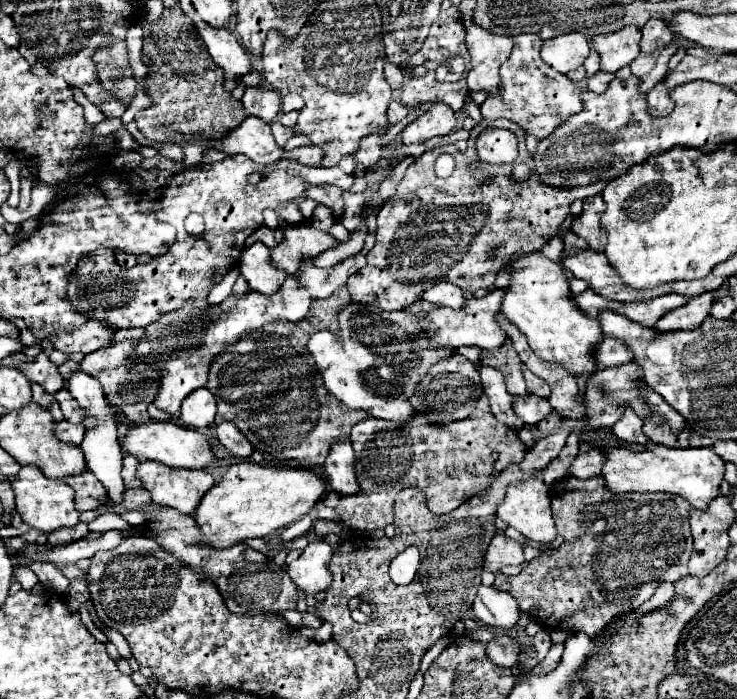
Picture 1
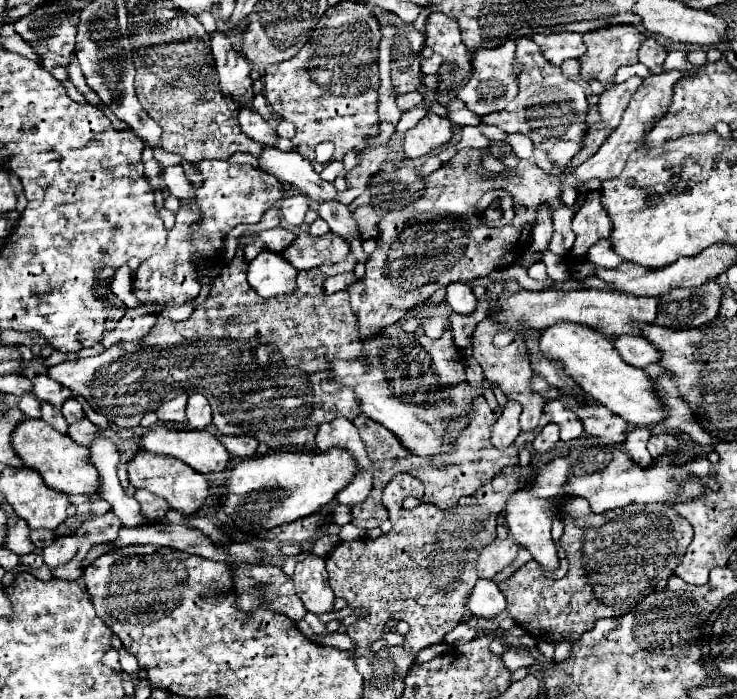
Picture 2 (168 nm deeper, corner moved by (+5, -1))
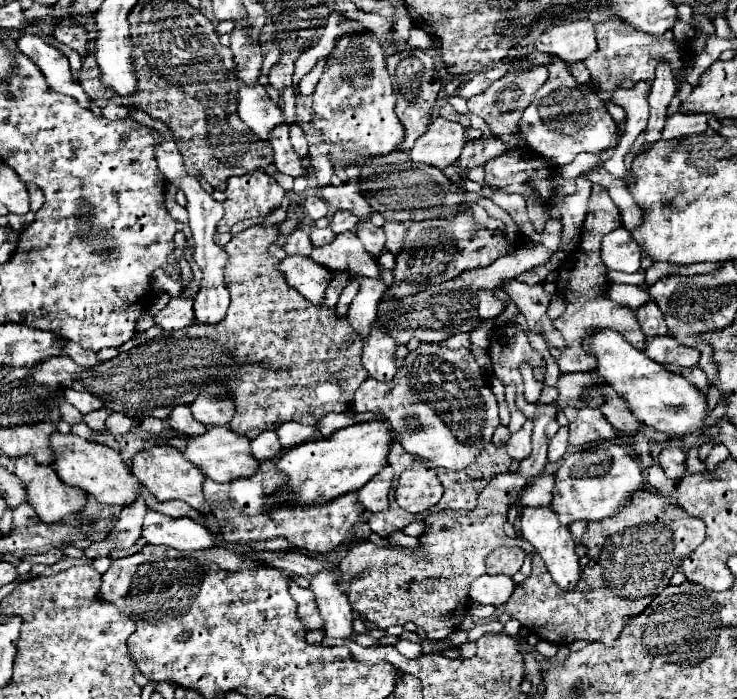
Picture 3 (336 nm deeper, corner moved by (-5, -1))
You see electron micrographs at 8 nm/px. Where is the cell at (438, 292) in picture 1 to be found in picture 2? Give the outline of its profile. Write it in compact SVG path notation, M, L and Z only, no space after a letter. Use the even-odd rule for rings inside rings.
M450 284L446 288L444 300L456 314L472 314L476 310L476 298L472 294L472 288L464 284Z

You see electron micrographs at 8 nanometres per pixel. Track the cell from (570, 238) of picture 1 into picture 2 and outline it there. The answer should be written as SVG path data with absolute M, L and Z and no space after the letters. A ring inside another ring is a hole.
M600 240L596 246L592 246L588 250L588 254L584 256L584 260L598 264L598 266L604 266L604 268L612 268L612 266L618 266L622 262L622 258L616 258L608 240Z

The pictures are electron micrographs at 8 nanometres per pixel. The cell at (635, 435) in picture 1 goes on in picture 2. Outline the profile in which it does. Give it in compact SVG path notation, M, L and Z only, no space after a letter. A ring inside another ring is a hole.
M628 430L626 432L626 440L622 442L622 446L626 448L626 452L634 458L634 462L640 462L642 466L648 466L648 462L652 462L652 456L646 450L646 442L650 438L648 430Z

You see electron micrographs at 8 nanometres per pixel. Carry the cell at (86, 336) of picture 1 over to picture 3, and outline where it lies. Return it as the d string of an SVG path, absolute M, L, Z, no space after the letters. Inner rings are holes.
M172 298L170 304L154 318L154 322L160 324L164 332L186 328L194 320L192 306L194 306L194 298Z

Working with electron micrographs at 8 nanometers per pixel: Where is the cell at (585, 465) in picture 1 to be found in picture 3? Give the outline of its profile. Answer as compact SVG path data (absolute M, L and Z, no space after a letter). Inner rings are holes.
M538 476L534 478L534 482L524 490L524 494L520 496L520 506L548 506L550 504L550 492L554 488L554 476Z

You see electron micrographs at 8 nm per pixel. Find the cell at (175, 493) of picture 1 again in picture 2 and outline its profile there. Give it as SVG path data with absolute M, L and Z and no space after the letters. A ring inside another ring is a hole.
M138 452L130 462L128 462L128 478L130 484L134 488L144 488L160 498L164 498L172 510L190 516L196 514L202 504L208 498L208 480L204 478L204 474L192 470L188 464L176 460L176 458L168 458L168 456L160 456L160 454L148 454L148 452Z

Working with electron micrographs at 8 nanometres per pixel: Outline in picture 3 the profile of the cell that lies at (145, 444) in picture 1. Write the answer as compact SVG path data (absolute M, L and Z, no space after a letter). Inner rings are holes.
M212 426L202 436L186 438L186 446L186 452L182 452L184 458L214 482L230 482L234 478L252 476L260 466L260 462L250 452L250 438L232 432L228 426Z

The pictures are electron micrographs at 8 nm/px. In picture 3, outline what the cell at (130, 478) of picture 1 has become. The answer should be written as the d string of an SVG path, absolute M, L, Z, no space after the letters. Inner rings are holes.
M138 498L134 506L126 506L122 510L122 518L118 520L118 526L99 542L94 542L84 553L88 558L94 559L98 556L110 556L112 550L116 548L130 548L134 542L140 538L142 532L142 520L146 514L146 504L144 498Z

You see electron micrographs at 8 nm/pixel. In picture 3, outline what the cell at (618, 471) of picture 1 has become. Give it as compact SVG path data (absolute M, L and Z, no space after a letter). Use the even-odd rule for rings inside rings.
M606 442L596 450L574 452L562 460L554 474L550 508L564 526L570 526L576 520L604 520L626 506L626 502L630 502L630 494L642 486L644 482L638 462L624 450L624 446Z

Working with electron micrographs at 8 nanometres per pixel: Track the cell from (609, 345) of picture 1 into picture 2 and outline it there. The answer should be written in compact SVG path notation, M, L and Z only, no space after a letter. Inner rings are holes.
M616 336L614 348L622 356L622 360L634 368L646 368L660 358L660 352L642 336Z

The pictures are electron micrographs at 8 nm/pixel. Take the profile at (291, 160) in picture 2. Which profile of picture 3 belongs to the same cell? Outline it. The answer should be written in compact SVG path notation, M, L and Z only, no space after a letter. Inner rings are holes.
M342 184L340 188L336 188L336 186L320 188L320 198L326 200L332 210L346 210L346 212L352 212L354 216L360 218L360 222L368 222L370 216L372 216L372 208L370 208L370 204L366 202L366 198L358 192L358 184Z

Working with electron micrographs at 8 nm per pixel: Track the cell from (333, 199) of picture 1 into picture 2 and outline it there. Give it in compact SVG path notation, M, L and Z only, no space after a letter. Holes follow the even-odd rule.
M326 200L318 204L318 216L326 220L330 230L342 238L356 238L358 236L358 226L352 220L348 208L338 202L338 200Z

